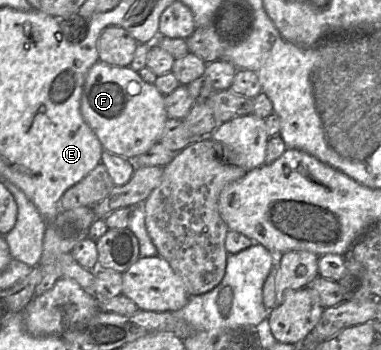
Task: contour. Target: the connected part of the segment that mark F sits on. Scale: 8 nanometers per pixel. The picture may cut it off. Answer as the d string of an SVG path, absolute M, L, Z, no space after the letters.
M99 60L86 74L80 110L105 151L134 159L159 142L168 120L164 96L129 66L112 66Z

